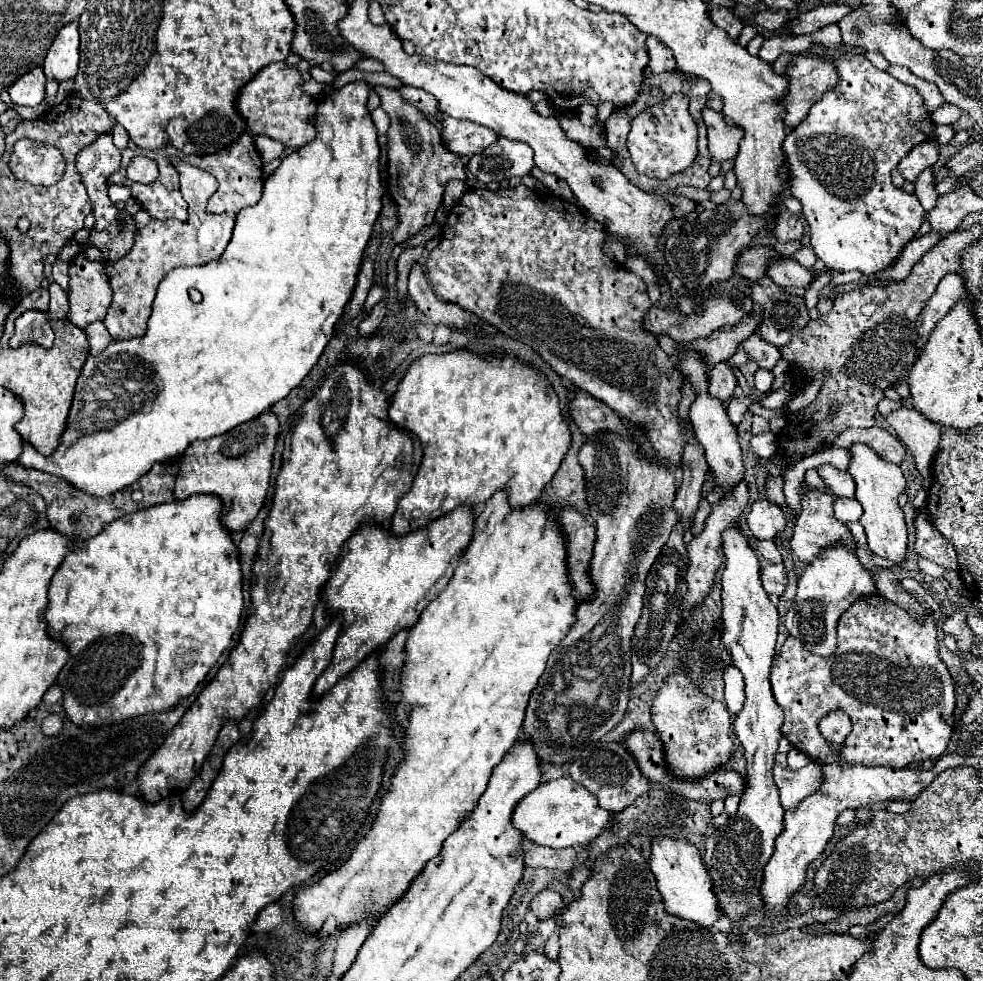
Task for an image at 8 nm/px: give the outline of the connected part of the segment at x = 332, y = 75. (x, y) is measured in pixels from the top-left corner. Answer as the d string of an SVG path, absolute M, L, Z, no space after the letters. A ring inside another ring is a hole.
M319 66L311 68L311 76L313 76L313 80L317 80L317 82L325 82L325 84L331 84L338 74L339 73L335 70L325 71L319 68Z

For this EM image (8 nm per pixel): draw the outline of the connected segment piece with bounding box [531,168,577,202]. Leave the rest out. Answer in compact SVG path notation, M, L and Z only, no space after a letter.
M533 168L533 170L531 170L531 174L533 174L537 180L541 180L547 188L551 188L555 196L559 196L559 198L563 198L563 200L569 200L569 202L571 202L571 200L573 200L573 202L577 202L575 194L573 194L573 192L571 192L571 188L567 186L567 182L559 180L557 176L545 174L545 172L541 172L539 168Z

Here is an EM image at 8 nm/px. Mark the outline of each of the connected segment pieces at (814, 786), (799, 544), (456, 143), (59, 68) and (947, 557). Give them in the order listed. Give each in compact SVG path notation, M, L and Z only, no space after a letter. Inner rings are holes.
M775 762L773 778L781 794L781 806L785 810L795 810L801 800L819 792L823 782L823 770L815 762L809 762L801 770L789 770Z
M807 486L801 488L801 512L797 516L795 528L793 528L793 536L791 536L791 550L799 556L801 562L811 564L815 558L819 558L819 554L825 548L831 548L835 544L843 544L843 546L857 546L855 536L851 534L851 530L847 528L845 522L839 522L833 514L833 498L821 490L811 488L807 492Z
M443 114L441 124L443 124L441 138L443 138L445 148L457 156L479 154L487 146L491 146L499 140L499 134L495 134L493 130L487 130L487 128L467 122L467 120L447 118L447 114Z
M69 22L59 30L51 48L47 50L43 70L47 78L57 78L59 82L73 78L79 68L79 24Z
M919 510L919 514L915 516L915 552L943 566L945 570L959 572L957 552L953 544L947 538L943 538L943 534L937 532L925 510Z

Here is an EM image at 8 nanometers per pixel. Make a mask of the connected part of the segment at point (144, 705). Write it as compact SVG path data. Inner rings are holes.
M193 494L191 498L185 498L185 500L155 504L109 522L97 536L79 544L61 562L55 576L51 578L49 606L47 606L45 618L49 624L49 634L53 638L67 642L69 646L71 656L63 666L63 670L59 672L57 684L63 688L63 708L71 718L71 722L75 722L77 726L105 726L107 722L123 722L123 718L169 710L179 700L193 694L197 684L215 666L219 656L231 646L231 640L239 628L241 610L243 610L243 574L241 574L239 548L235 544L233 532L227 530L227 526L223 524L221 514L223 514L223 502L219 500L217 494Z

